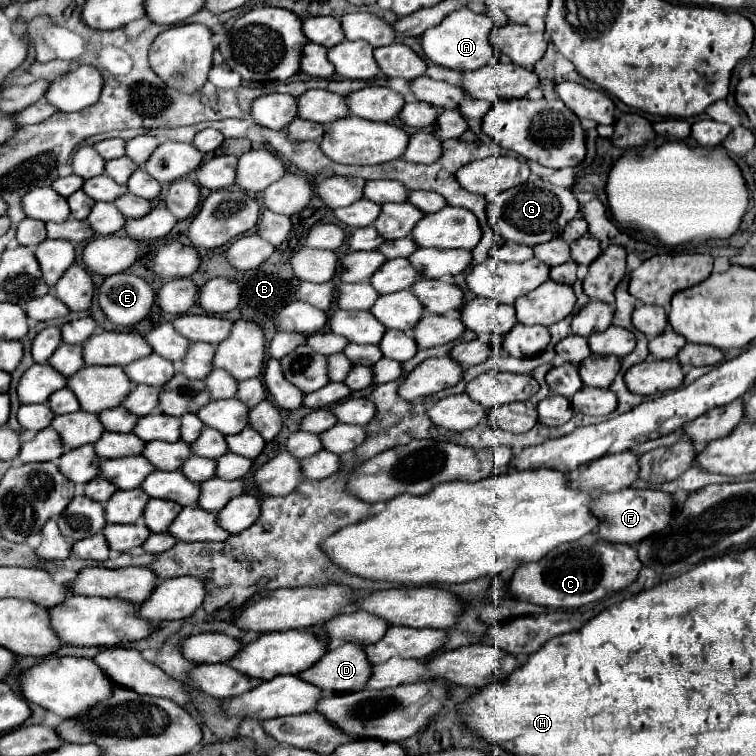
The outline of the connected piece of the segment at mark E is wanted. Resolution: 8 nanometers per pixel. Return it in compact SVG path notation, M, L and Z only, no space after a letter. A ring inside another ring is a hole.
M117 273L103 281L97 301L113 325L133 327L149 315L155 303L155 293L141 277Z

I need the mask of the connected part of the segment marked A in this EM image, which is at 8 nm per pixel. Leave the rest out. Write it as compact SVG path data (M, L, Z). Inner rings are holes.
M461 7L461 11L453 11L453 15L445 17L437 27L429 27L421 35L421 45L435 65L457 69L457 71L475 71L489 65L495 59L493 45L489 43L489 31L493 29L493 21L489 15L473 13L467 7Z

